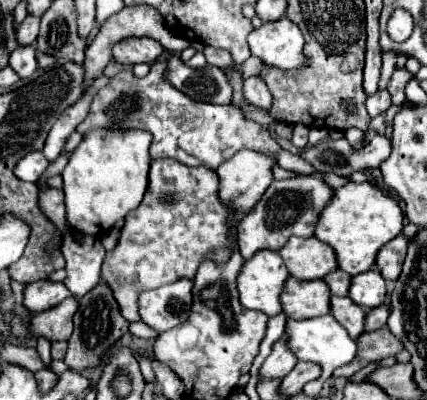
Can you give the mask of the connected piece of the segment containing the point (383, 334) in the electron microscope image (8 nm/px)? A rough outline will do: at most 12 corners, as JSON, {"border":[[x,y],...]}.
{"border":[[388,326],[364,332],[358,358],[334,370],[334,378],[350,378],[362,364],[396,356],[404,350]]}

